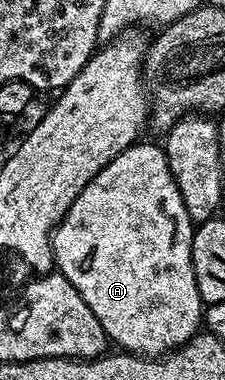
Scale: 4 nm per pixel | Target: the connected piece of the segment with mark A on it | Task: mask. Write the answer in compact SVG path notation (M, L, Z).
M143 140L117 155L83 189L81 196L77 196L77 200L73 200L73 204L67 209L67 215L59 221L58 226L55 227L55 233L51 236L51 251L55 253L55 266L58 273L65 275L69 284L73 284L73 288L77 288L77 292L81 292L81 300L85 300L85 304L89 304L89 308L93 308L93 316L97 316L97 320L101 320L101 328L105 328L108 339L114 345L116 342L119 345L116 347L120 351L140 356L162 356L185 345L194 334L200 333L205 322L205 303L197 292L197 280L193 276L191 245L194 235L195 226L189 212L185 212L185 200L181 200L181 192L177 192L177 184L169 172L166 152L162 145L154 146L153 143Z

